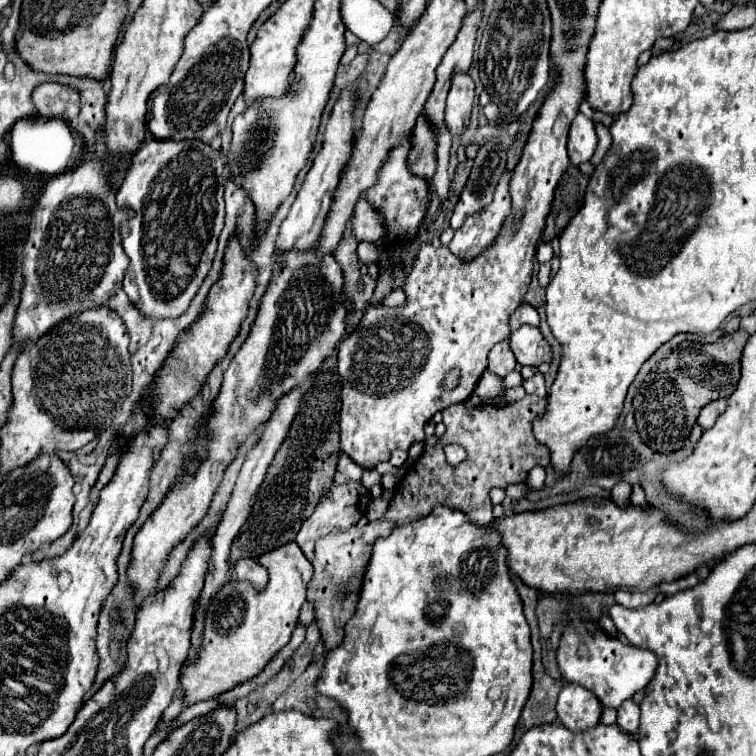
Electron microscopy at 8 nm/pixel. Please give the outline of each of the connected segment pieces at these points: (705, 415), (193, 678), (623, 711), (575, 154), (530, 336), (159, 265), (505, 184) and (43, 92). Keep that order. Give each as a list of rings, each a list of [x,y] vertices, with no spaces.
[[[719,399],[719,401],[711,401],[709,405],[705,405],[699,413],[699,419],[697,423],[703,427],[703,429],[709,429],[715,425],[717,417],[727,409],[727,399]]]
[[[295,541],[281,545],[279,549],[275,549],[271,553],[265,553],[263,557],[259,557],[259,563],[265,565],[269,571],[269,583],[263,593],[255,593],[247,583],[231,581],[223,587],[223,593],[219,593],[219,597],[215,597],[215,605],[211,605],[211,609],[207,611],[207,617],[203,623],[203,645],[201,645],[199,657],[191,665],[185,663],[185,667],[181,671],[181,689],[183,689],[183,695],[189,705],[197,703],[197,701],[213,699],[215,695],[261,673],[263,667],[271,661],[271,657],[289,643],[291,633],[297,627],[299,609],[305,603],[307,583],[313,577],[313,565],[307,561],[307,557],[303,557],[303,551],[299,549],[299,545]]]
[[[627,699],[621,707],[619,707],[619,715],[617,715],[617,725],[627,731],[627,733],[635,733],[639,729],[639,705],[633,703],[631,699]]]
[[[579,113],[569,129],[569,141],[567,141],[569,159],[573,165],[581,165],[593,157],[595,149],[597,149],[595,123],[587,119],[583,113]]]
[[[523,325],[511,333],[511,351],[515,353],[521,365],[541,365],[551,363],[553,351],[551,345],[545,341],[539,327]]]
[[[149,139],[145,145],[137,149],[135,161],[127,171],[123,187],[119,189],[115,199],[119,207],[129,207],[135,213],[135,217],[123,221],[119,227],[121,245],[125,249],[125,255],[129,257],[129,267],[123,279],[123,291],[127,293],[135,309],[147,319],[159,321],[179,317],[183,311],[187,311],[191,299],[197,295],[203,279],[207,277],[225,217],[223,171],[223,155],[215,151],[211,145],[195,139],[181,143]]]
[[[505,171],[497,183],[493,201],[481,211],[467,217],[465,223],[455,231],[455,237],[449,243],[449,251],[455,257],[463,261],[471,261],[493,245],[505,219],[513,209],[509,195],[509,181],[511,181],[511,171]]]
[[[41,83],[39,87],[33,89],[31,99],[33,99],[33,105],[39,115],[71,121],[79,113],[81,95],[69,85]]]

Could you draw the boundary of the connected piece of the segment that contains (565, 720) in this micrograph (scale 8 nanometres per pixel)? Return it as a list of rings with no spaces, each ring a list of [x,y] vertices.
[[[573,683],[563,685],[557,699],[557,715],[565,727],[569,727],[571,731],[595,727],[599,723],[601,711],[603,705],[589,689],[583,689]]]

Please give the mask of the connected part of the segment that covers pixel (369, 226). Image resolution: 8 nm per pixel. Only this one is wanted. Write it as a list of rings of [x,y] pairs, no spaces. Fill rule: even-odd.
[[[357,201],[353,217],[351,217],[351,225],[353,225],[353,237],[361,243],[361,241],[379,241],[383,237],[383,219],[379,217],[379,213],[375,213],[375,209],[371,209],[371,205],[367,205],[367,201]]]

